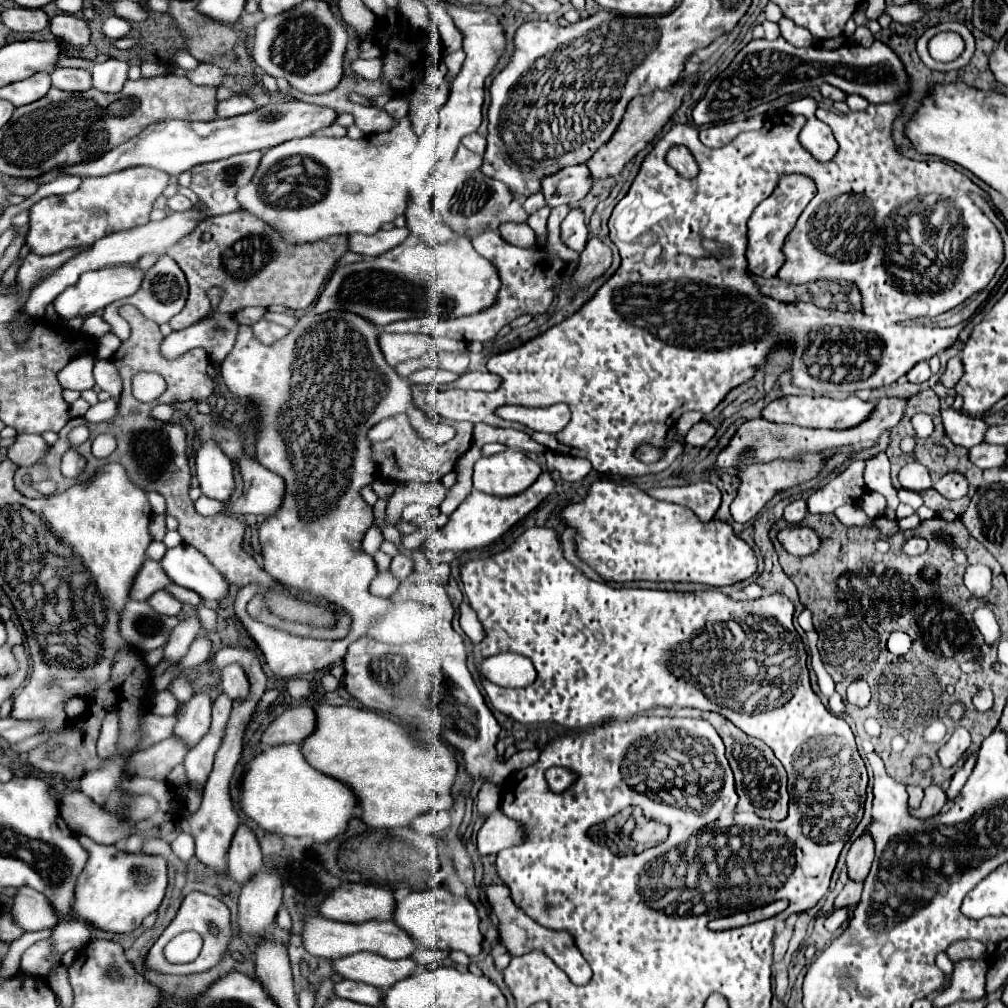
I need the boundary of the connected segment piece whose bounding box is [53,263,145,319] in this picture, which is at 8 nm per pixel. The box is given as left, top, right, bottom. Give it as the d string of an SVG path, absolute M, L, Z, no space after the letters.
M125 263L125 265L117 265L117 267L103 267L103 269L97 269L97 271L87 271L79 277L79 281L73 285L73 287L67 287L55 301L53 301L53 307L57 311L57 315L61 315L63 319L73 319L77 315L91 315L103 307L107 307L109 303L113 301L119 301L119 299L125 299L129 295L133 295L139 285L141 285L141 279L145 277L145 271L141 271L135 263Z

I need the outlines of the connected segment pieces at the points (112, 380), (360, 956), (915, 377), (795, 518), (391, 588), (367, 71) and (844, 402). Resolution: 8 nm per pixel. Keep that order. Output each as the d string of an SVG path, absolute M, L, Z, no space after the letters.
M105 359L97 361L95 367L93 367L93 377L95 377L97 385L99 385L103 391L111 393L113 401L119 401L119 397L121 397L121 377L119 377L119 373L117 373L117 369L113 367L111 361L109 361L109 363L107 363Z
M357 953L347 955L333 961L333 973L341 975L343 979L363 981L379 991L389 989L397 981L409 977L415 971L413 959L385 959L381 955L369 955L369 953Z
M927 361L917 363L917 365L907 373L907 379L909 379L911 383L923 383L923 381L927 381L929 377L931 377L931 371L929 371Z
M799 499L799 501L793 501L793 503L789 503L785 507L785 515L783 517L787 519L787 523L797 525L797 523L801 523L805 519L805 515L807 515L807 503L803 499Z
M385 571L385 573L381 573L381 575L377 575L377 577L373 579L369 591L371 591L373 595L377 595L377 597L391 597L391 595L397 591L397 587L399 587L397 579L395 579L389 571Z
M374 58L374 59L358 59L351 63L351 69L358 74L359 76L376 80L382 74L383 68L383 58Z
M787 395L787 397L775 399L769 405L765 405L765 409L761 413L765 413L767 421L795 423L795 425L811 427L811 429L851 429L851 427L857 427L863 421L867 421L873 411L875 411L875 403L861 401L855 395L849 395L845 399L811 397L811 395Z

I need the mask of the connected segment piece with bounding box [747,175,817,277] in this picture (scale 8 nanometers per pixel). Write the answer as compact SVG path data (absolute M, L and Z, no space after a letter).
M785 175L781 177L781 183L777 183L773 195L769 195L769 199L761 201L747 227L747 263L749 263L749 271L759 275L759 277L775 277L777 271L783 267L785 263L785 255L781 251L787 233L793 229L797 217L801 215L801 211L805 209L805 205L813 199L817 187L813 183L813 179L807 179L807 175Z

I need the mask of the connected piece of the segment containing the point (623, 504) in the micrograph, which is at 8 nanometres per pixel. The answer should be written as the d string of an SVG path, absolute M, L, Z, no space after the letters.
M597 479L589 487L587 497L581 503L569 503L561 509L561 521L565 523L565 527L575 529L573 541L577 557L593 567L605 581L669 581L725 587L745 581L757 571L755 551L735 535L733 527L727 521L711 519L703 523L691 509L667 501L657 501L635 485L617 485L609 479Z

